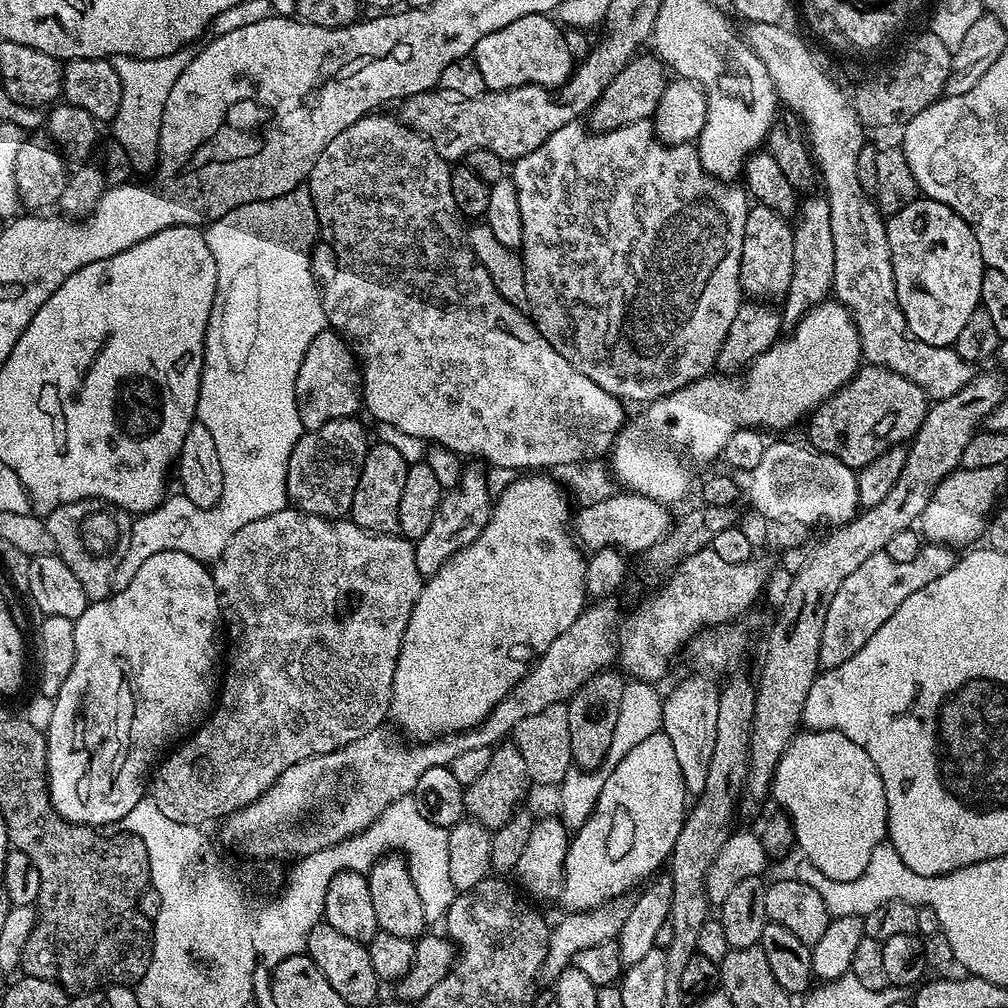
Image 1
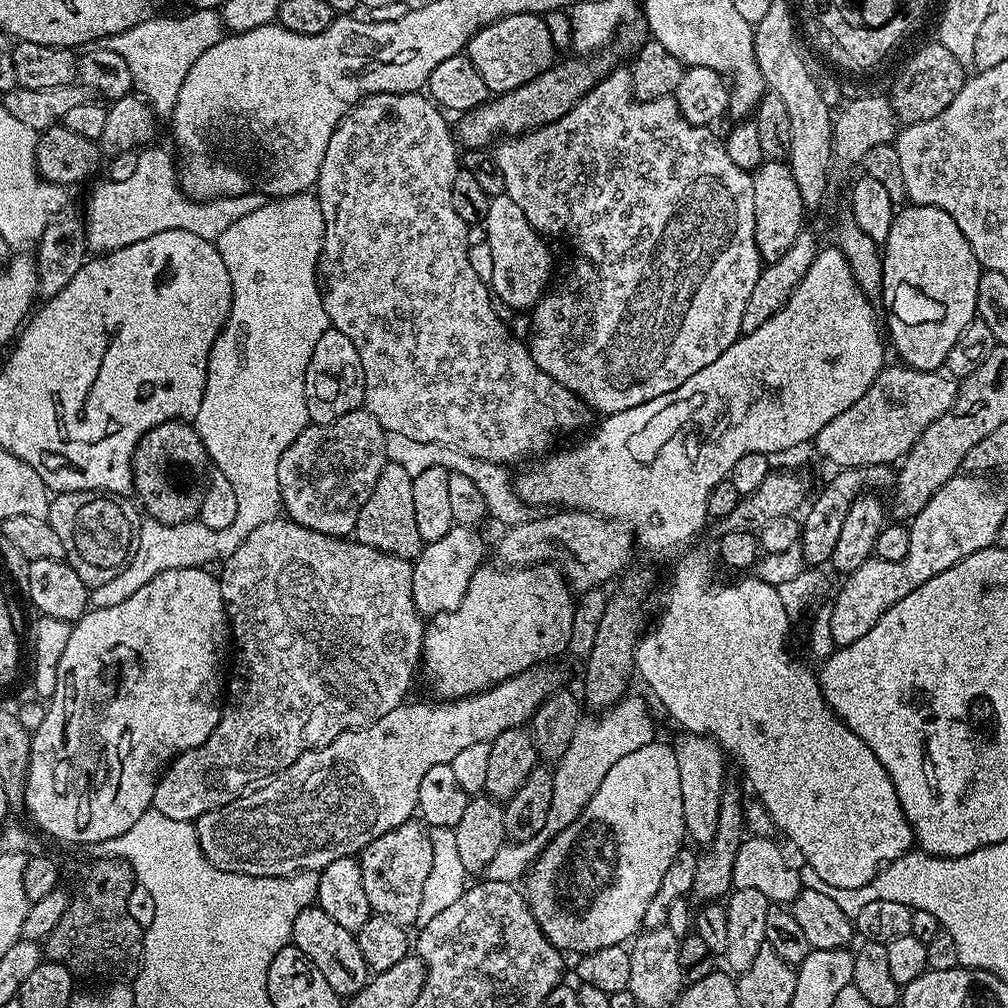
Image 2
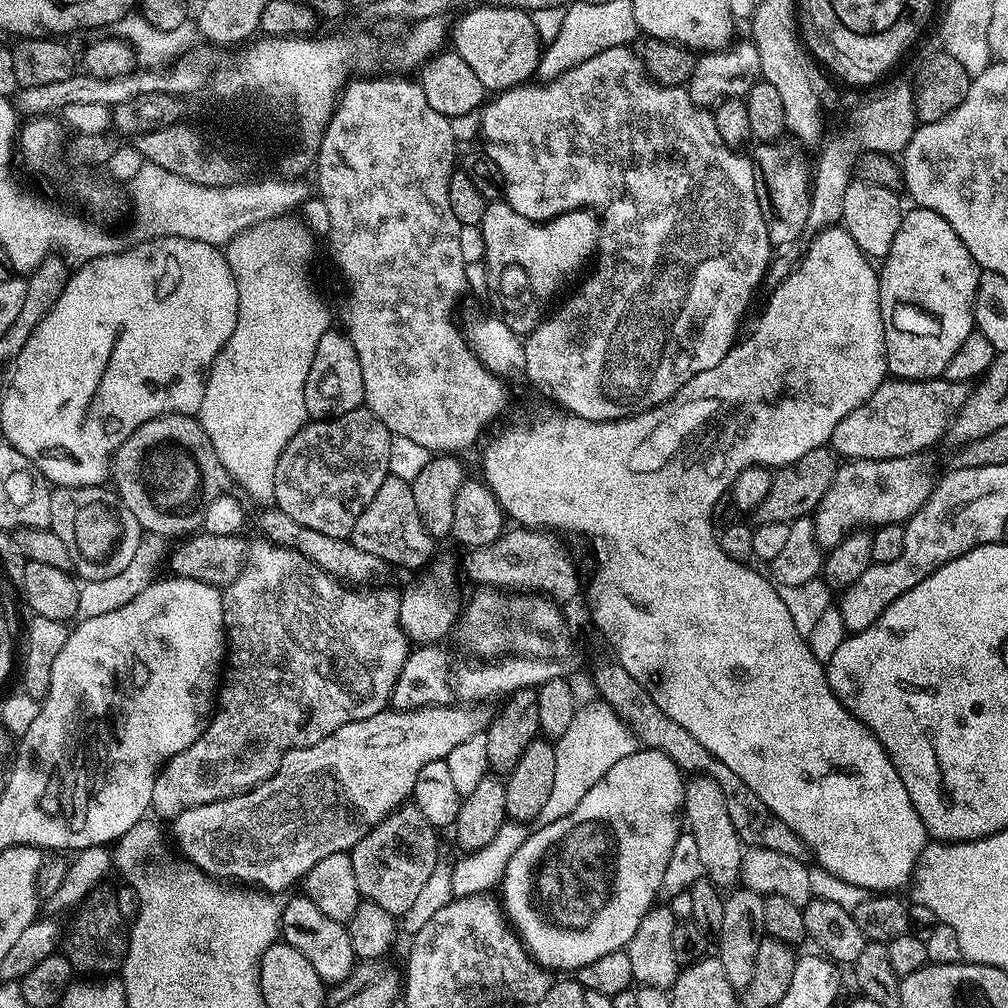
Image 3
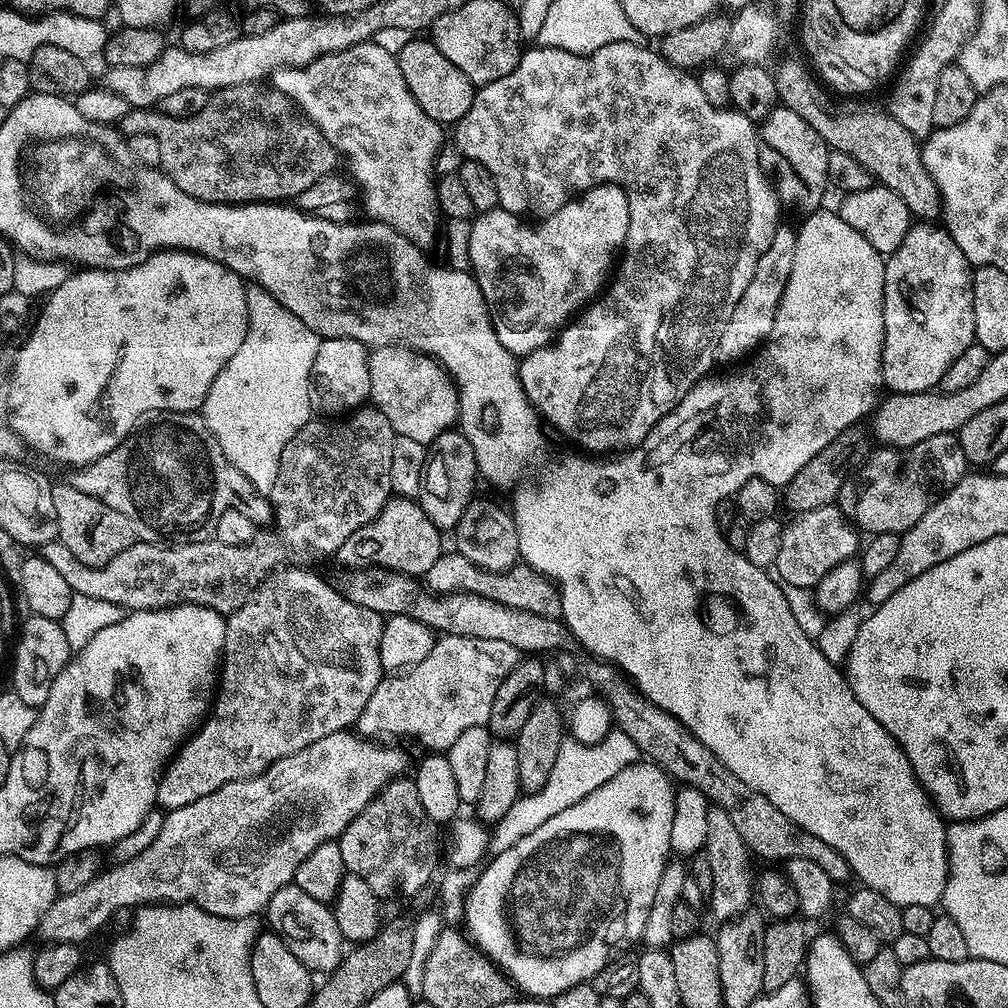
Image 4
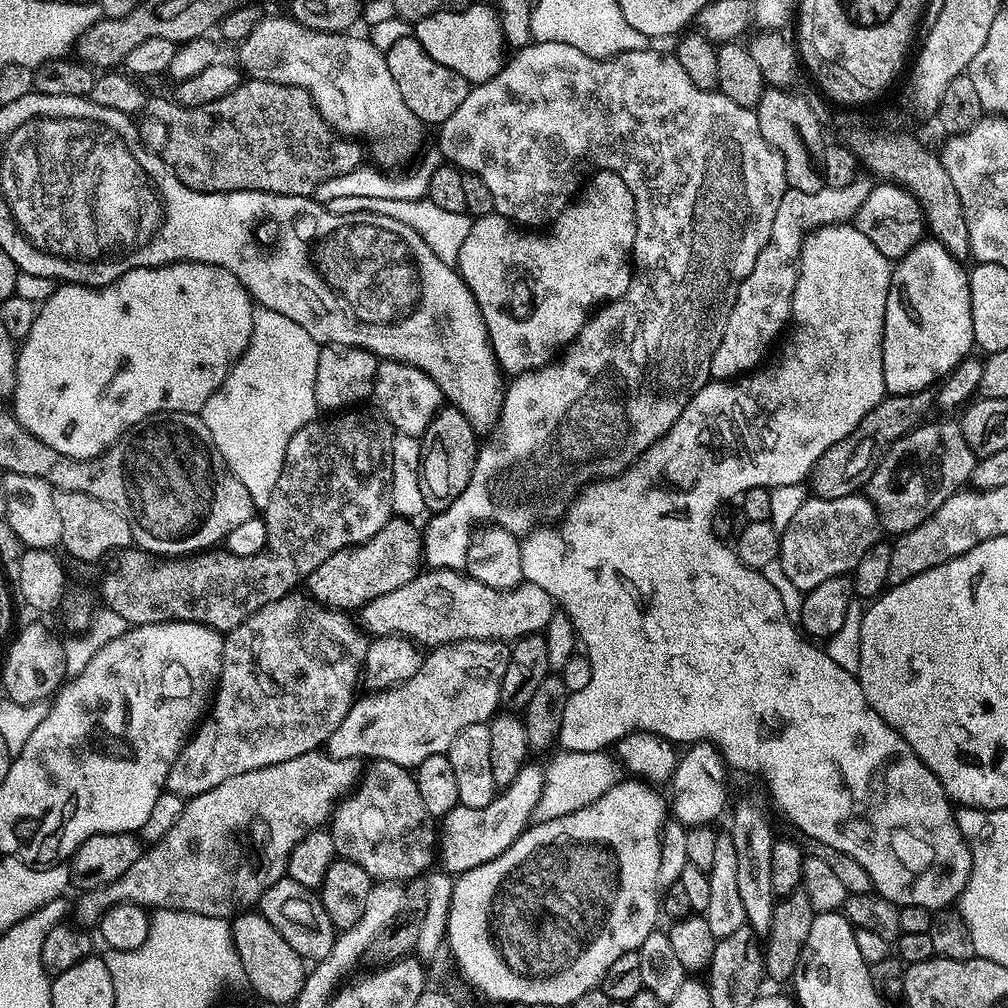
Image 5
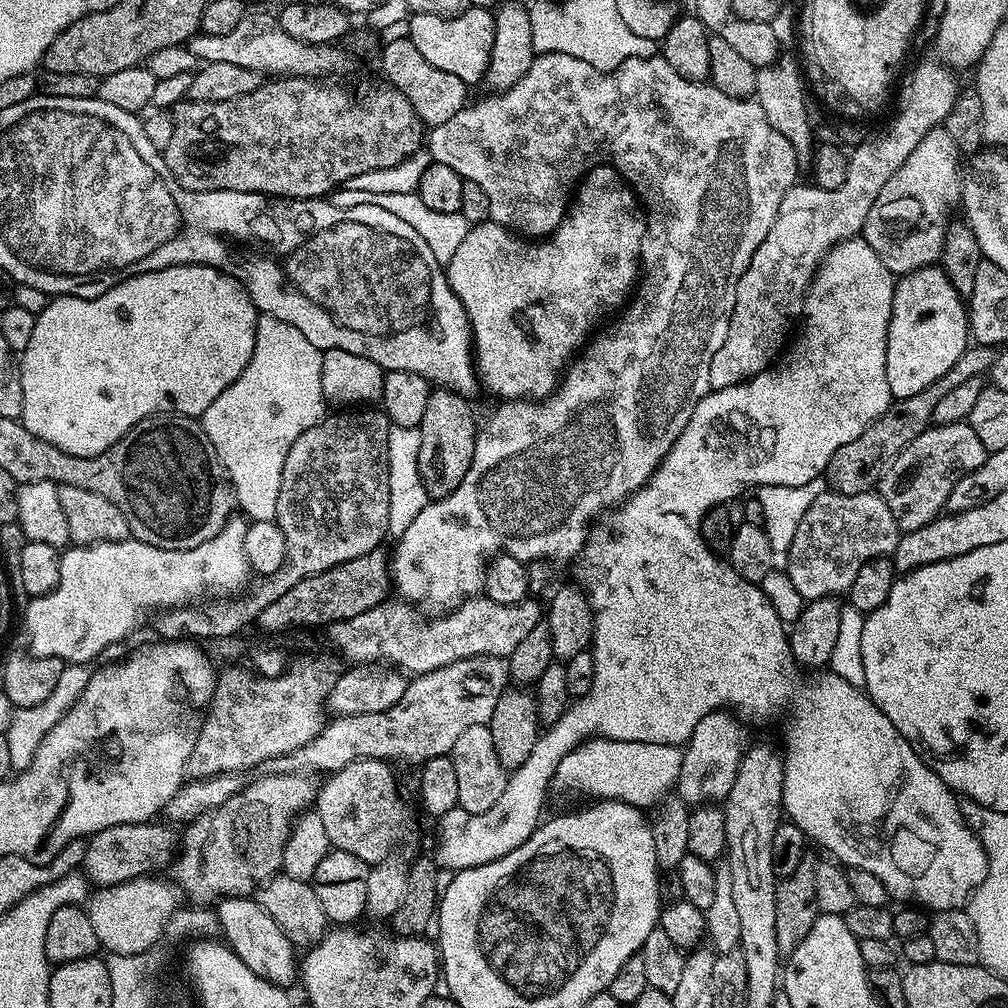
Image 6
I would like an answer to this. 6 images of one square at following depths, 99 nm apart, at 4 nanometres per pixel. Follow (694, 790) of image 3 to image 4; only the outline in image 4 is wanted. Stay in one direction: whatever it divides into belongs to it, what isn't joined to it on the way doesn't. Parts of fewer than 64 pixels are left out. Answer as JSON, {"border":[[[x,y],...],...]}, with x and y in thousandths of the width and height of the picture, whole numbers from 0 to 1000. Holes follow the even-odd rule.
{"border":[[[706,800],[702,804],[702,826],[698,836],[697,849],[704,855],[704,871],[706,884],[700,893],[700,901],[717,915],[738,905],[748,893],[747,850],[742,844],[740,835],[728,823],[728,815],[724,815],[724,808],[720,804]]]}

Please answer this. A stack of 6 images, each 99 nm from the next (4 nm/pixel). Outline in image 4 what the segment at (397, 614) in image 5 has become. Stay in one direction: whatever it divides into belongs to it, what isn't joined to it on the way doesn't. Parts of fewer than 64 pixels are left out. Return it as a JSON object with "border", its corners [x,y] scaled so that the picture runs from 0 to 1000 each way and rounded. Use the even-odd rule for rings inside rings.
{"border":[[[438,547],[435,558],[427,562],[423,572],[423,579],[434,589],[442,587],[469,587],[480,591],[483,595],[498,597],[498,601],[506,601],[514,605],[526,605],[526,609],[538,609],[538,613],[553,613],[558,605],[556,588],[549,576],[537,567],[531,567],[519,558],[513,558],[498,567],[487,567],[478,562],[466,558],[454,547]]]}

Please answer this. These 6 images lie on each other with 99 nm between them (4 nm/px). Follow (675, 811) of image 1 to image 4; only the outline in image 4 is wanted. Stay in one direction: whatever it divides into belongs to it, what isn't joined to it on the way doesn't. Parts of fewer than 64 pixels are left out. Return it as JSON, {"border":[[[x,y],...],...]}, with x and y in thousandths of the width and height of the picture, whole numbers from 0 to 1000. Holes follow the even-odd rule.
{"border":[[[636,756],[621,760],[614,768],[609,768],[605,776],[593,780],[589,788],[581,788],[577,796],[565,800],[565,804],[558,804],[558,808],[550,808],[539,819],[534,819],[530,827],[522,827],[518,835],[510,835],[506,843],[498,843],[498,847],[488,849],[479,858],[480,866],[473,868],[467,884],[464,885],[464,894],[460,900],[459,916],[464,917],[463,926],[470,932],[472,938],[492,957],[499,962],[504,971],[522,983],[528,990],[547,990],[565,982],[570,976],[581,976],[587,969],[597,962],[605,952],[622,945],[623,940],[630,933],[634,934],[639,927],[641,919],[641,907],[645,907],[645,899],[649,899],[649,887],[653,883],[653,874],[657,872],[657,863],[665,855],[665,815],[669,815],[669,792],[672,783],[662,766],[659,766],[652,758]]]}

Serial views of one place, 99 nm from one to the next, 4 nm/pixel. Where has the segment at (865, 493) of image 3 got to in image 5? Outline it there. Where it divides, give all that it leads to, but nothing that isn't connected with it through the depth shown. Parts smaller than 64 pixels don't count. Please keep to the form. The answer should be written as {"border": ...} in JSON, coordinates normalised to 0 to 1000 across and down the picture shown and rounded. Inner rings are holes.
{"border":[[[944,415],[933,416],[937,417],[930,421],[918,419],[886,438],[865,465],[859,491],[878,529],[907,526],[907,522],[925,513],[938,494],[953,487],[963,477],[970,453],[962,446],[951,420]]]}

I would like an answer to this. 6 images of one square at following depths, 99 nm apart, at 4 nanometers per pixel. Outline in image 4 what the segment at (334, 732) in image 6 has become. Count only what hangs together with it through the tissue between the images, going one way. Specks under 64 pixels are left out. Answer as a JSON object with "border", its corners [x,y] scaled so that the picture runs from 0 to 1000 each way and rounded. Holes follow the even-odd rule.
{"border":[[[438,630],[419,657],[378,674],[367,696],[363,696],[363,704],[353,713],[352,725],[366,732],[380,731],[380,726],[385,730],[411,730],[430,747],[439,747],[466,720],[483,719],[494,681],[517,654],[515,645],[491,633]]]}

